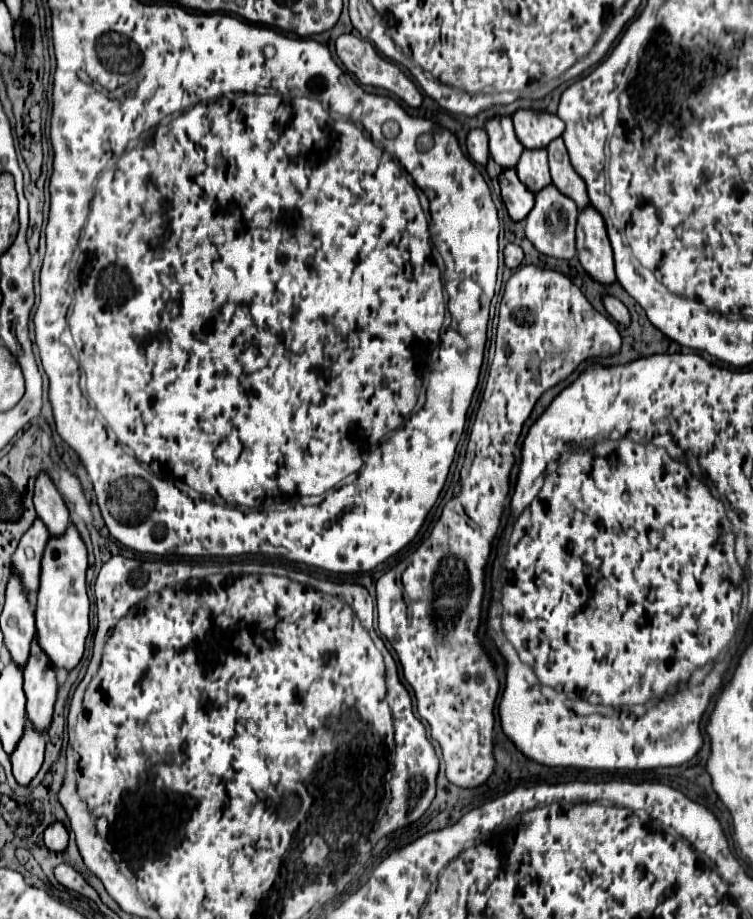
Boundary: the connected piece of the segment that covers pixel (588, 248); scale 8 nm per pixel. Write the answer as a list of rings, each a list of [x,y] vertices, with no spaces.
[[[587,205],[579,213],[577,255],[583,269],[595,281],[609,285],[617,279],[613,269],[613,251],[607,237],[607,225],[605,219],[601,219],[601,213],[593,209],[593,205]]]

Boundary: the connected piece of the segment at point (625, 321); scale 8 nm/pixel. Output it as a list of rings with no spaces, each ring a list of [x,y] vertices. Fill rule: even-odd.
[[[605,295],[605,297],[603,297],[603,305],[605,305],[607,313],[609,313],[615,321],[619,321],[621,325],[629,325],[629,311],[627,311],[627,307],[625,307],[617,297]]]

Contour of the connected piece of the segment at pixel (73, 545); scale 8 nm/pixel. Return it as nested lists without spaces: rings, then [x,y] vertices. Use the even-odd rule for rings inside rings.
[[[71,523],[61,537],[47,541],[41,559],[41,583],[37,593],[37,635],[39,645],[51,659],[53,667],[73,669],[83,657],[85,637],[89,633],[89,597],[87,597],[87,547],[79,529]]]

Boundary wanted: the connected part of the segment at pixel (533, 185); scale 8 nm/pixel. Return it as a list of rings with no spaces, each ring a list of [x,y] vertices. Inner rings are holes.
[[[523,149],[521,161],[517,163],[515,171],[529,191],[541,191],[545,185],[551,183],[547,167],[547,149]]]

